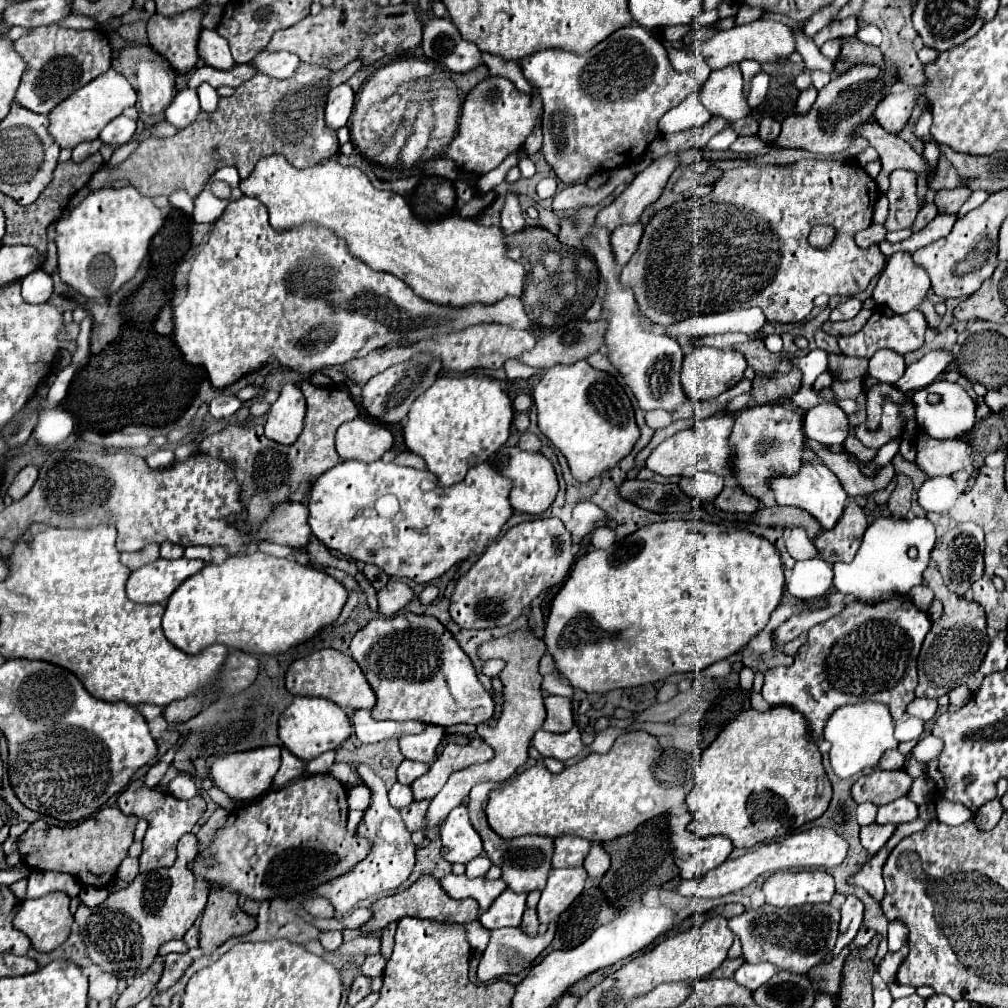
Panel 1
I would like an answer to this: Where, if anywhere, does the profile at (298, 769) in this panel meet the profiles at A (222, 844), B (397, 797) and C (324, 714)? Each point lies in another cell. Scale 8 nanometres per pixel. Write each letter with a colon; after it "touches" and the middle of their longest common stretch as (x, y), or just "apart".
A: touches (290, 783)
B: apart
C: touches (294, 754)

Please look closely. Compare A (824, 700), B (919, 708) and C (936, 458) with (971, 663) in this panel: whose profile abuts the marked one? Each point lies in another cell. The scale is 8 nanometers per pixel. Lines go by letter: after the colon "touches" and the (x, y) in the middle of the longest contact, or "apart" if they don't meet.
A: touches (917, 660)
B: touches (927, 696)
C: apart

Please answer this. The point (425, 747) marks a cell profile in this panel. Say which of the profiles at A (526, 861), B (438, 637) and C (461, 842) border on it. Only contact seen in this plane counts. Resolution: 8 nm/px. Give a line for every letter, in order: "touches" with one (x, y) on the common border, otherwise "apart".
A: apart
B: touches (436, 724)
C: apart

